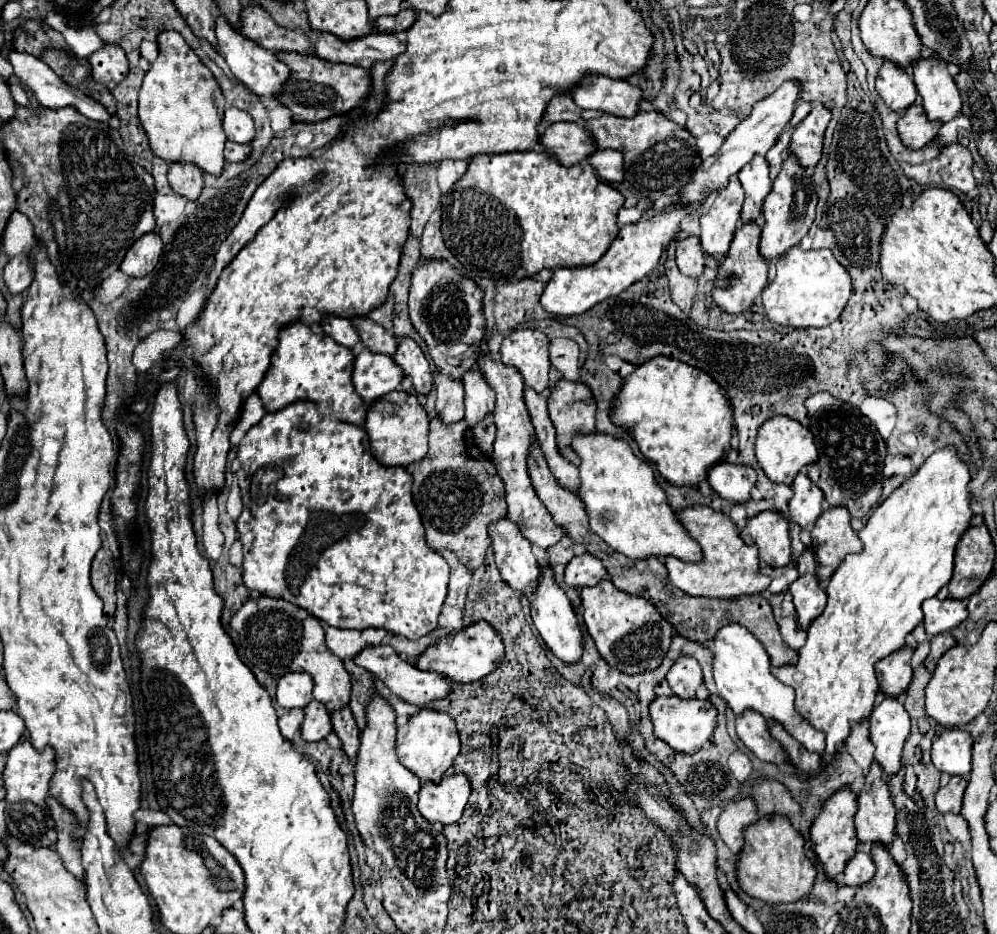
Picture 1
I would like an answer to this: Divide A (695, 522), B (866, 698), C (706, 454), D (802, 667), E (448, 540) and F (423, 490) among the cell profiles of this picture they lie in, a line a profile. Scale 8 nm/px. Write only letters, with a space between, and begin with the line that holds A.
A
B D
C
E F

